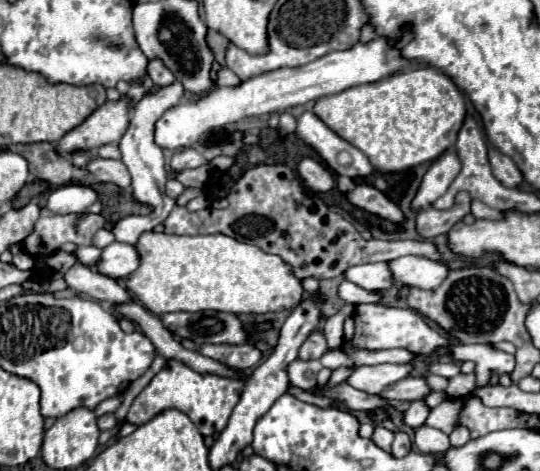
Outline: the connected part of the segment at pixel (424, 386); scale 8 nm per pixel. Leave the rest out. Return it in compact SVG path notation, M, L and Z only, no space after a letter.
M409 376L409 378L399 380L397 384L389 386L387 390L383 390L381 396L389 398L389 400L421 400L429 392L431 392L431 388L423 376L421 378Z

